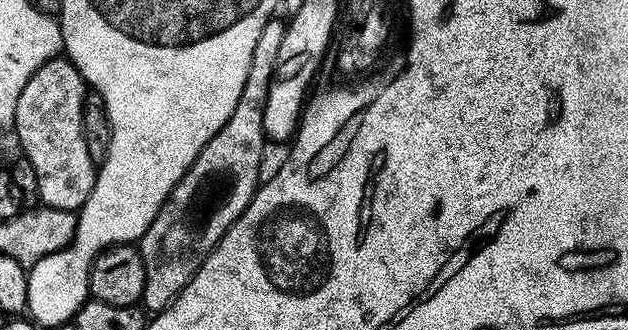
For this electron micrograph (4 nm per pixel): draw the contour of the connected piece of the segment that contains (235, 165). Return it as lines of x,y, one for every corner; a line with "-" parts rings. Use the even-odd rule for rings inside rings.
272,17
265,29
261,29
261,37
257,37
257,46
253,48
249,77
245,77
245,89
241,89
241,97
237,97
237,109
233,109
229,121
213,133
205,149
197,153
193,165
189,165
181,181
177,181
149,229
145,229
137,241
145,269
141,303
148,312
163,311
183,292
223,234
238,221
241,213
245,213
261,186
259,170
263,167
263,150
269,143
265,133
265,97
269,97
269,81
277,65
277,52
281,50
286,28
284,20

